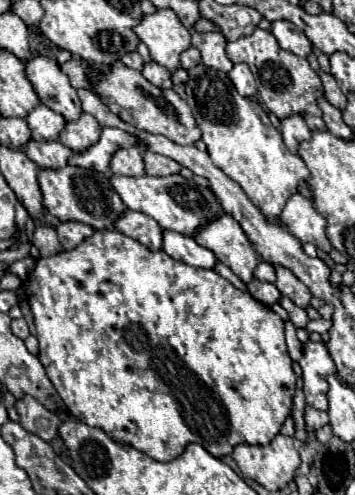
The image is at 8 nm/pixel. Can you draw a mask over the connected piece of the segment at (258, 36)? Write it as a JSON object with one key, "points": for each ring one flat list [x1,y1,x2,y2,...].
{"points":[[256,28,250,36,240,36,238,40,228,42,228,58,232,62,244,62,250,66,258,82,258,92,262,96,262,102,278,118,288,116,288,112,300,112,300,114,310,112,320,116,320,108,316,106,316,96,322,96,320,78,310,68,306,58,298,58,296,54,282,50,276,38,272,36,272,32]]}

